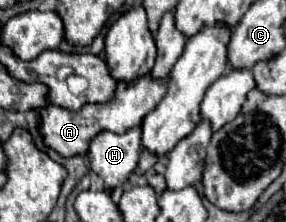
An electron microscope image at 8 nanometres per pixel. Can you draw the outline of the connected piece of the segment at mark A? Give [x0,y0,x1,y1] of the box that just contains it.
[40,75,166,157]

